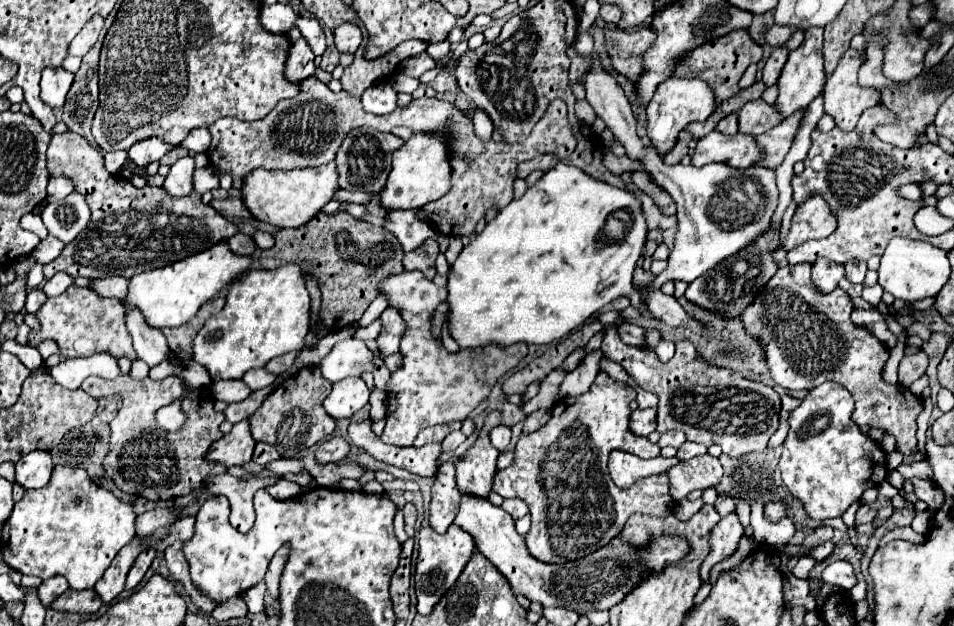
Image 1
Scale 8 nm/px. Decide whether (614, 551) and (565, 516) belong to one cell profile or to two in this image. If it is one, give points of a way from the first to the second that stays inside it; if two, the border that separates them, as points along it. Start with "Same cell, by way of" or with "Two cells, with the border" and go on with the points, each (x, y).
Two cells, with the border (562, 563), (584, 558), (590, 553), (596, 552), (599, 548), (603, 548), (603, 546), (606, 546), (611, 540), (620, 535)

